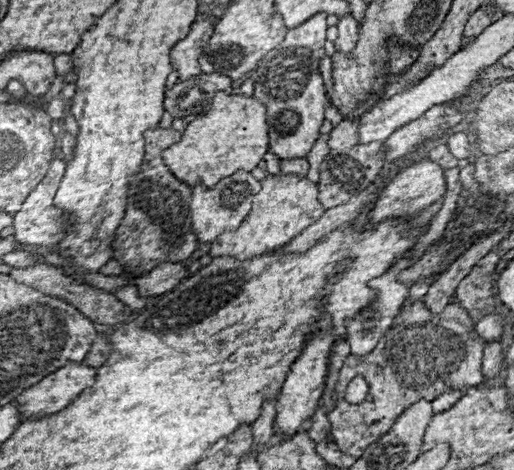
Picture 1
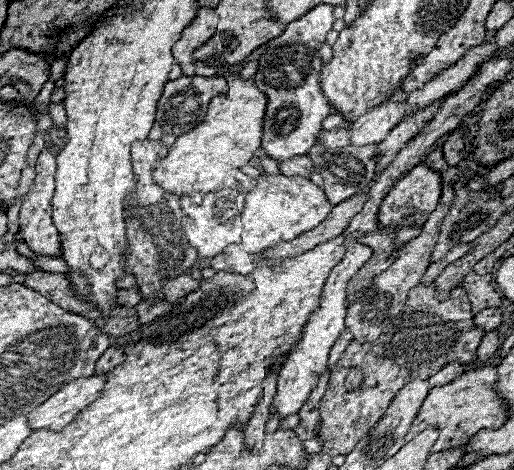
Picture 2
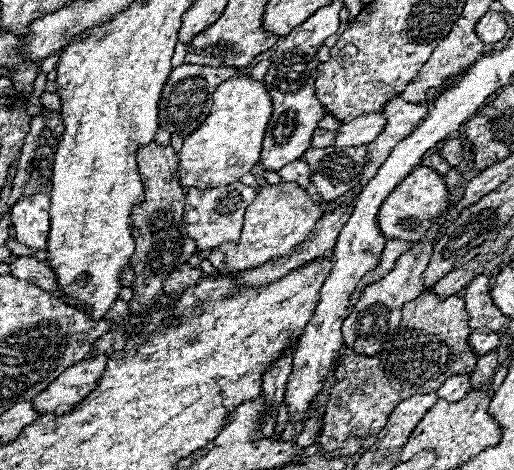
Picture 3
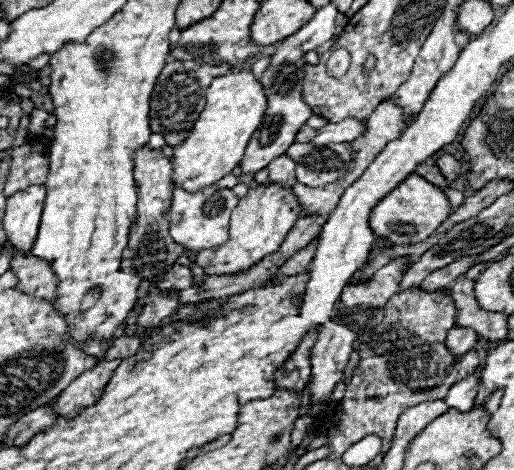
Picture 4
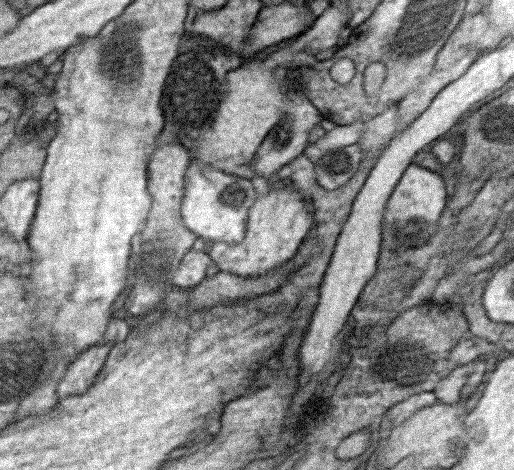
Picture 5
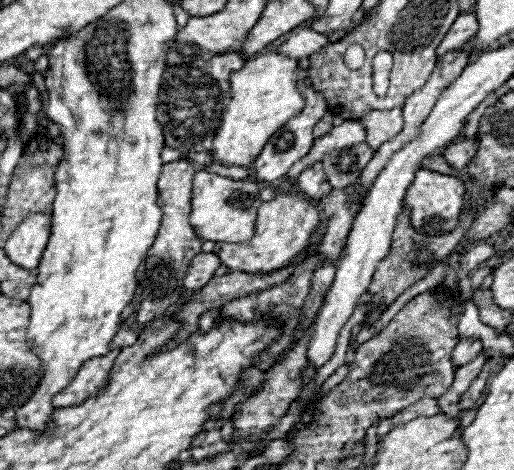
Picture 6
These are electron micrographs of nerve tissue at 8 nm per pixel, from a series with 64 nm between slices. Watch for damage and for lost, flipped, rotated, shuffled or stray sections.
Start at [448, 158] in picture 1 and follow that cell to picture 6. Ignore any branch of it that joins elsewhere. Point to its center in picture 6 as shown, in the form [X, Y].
[440, 165]

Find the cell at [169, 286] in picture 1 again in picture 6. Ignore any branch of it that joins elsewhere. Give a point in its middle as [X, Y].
[202, 271]

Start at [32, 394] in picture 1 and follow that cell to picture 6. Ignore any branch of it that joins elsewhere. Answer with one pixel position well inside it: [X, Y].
[95, 374]

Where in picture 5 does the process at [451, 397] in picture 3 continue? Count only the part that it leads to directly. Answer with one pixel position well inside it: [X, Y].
[449, 391]

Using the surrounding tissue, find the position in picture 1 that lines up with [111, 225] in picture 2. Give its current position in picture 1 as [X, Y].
[114, 216]

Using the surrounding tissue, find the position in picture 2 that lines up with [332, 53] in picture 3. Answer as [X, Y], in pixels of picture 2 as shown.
[331, 48]

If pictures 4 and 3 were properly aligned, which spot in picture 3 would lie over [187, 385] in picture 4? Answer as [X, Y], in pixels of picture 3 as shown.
[175, 385]

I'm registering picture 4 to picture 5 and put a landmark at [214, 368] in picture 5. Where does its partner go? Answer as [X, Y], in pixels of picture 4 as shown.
[230, 371]

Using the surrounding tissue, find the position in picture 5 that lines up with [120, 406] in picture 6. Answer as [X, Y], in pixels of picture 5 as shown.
[117, 399]

